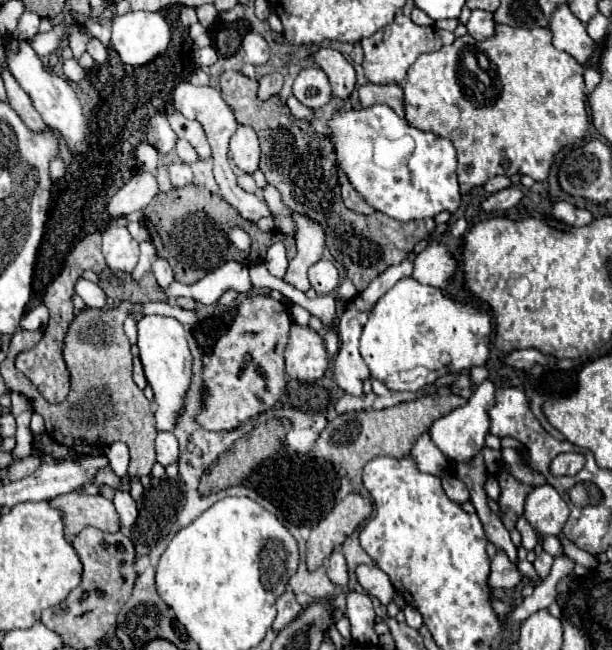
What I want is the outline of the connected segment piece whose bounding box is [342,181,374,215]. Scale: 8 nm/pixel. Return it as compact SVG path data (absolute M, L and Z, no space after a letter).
M348 181L342 183L342 201L344 201L344 205L346 205L348 209L352 209L352 211L356 211L356 213L362 213L362 215L374 213L374 207L370 207L370 205L354 191L354 187L352 187Z

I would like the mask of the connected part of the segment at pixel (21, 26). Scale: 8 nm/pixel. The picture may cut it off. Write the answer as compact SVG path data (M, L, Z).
M24 11L22 17L18 19L18 27L12 35L20 41L30 41L38 33L38 25L40 25L40 17L38 15L28 15L28 11Z

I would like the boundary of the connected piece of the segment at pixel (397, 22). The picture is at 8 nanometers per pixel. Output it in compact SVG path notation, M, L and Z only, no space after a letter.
M398 13L392 25L386 25L384 29L376 31L372 37L362 39L364 75L370 83L376 83L376 85L400 85L406 79L408 67L416 61L418 55L438 51L444 45L454 43L454 39L456 37L450 31L444 31L438 27L420 27L412 23L412 19L406 17L404 13Z

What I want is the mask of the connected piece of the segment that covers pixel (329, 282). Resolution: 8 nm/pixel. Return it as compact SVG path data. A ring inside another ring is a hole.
M318 261L308 271L310 285L316 293L330 293L338 287L338 269L332 261Z

